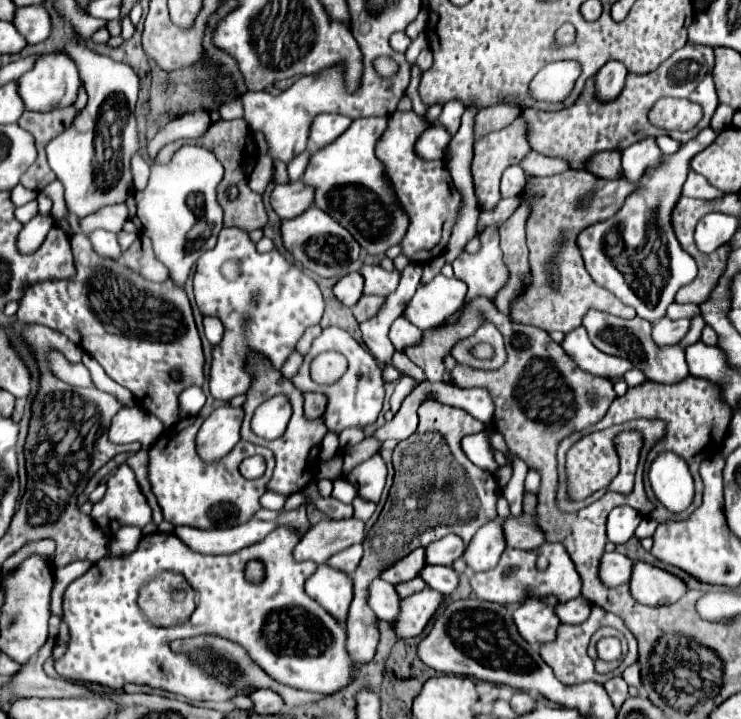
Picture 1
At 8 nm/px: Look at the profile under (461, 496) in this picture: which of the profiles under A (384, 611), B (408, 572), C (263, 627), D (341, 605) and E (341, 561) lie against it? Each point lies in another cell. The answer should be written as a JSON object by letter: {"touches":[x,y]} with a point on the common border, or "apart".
{"A":{"touches":[368,597]},"B":{"touches":[399,560]},"C":{"touches":[346,647]},"D":{"touches":[351,600]},"E":{"touches":[360,559]}}

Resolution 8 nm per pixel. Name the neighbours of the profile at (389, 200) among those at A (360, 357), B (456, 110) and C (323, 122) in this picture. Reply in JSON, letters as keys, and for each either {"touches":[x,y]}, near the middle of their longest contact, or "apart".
{"A":"apart","B":"apart","C":{"touches":[337,138]}}

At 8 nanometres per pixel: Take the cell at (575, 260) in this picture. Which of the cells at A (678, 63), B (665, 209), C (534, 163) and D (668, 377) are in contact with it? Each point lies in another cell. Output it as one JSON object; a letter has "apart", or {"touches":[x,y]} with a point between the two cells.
{"A":{"touches":[578,169]},"B":{"touches":[584,263]},"C":{"touches":[559,172]},"D":{"touches":[607,313]}}

